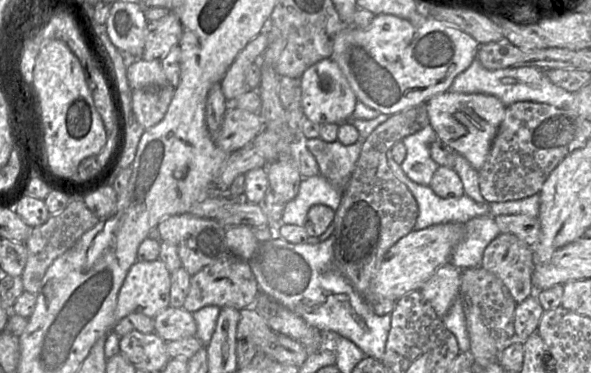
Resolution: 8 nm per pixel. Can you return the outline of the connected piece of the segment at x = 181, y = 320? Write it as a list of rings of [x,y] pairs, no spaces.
[[[169,305],[153,320],[155,333],[166,342],[193,337],[197,332],[193,314],[183,308],[174,308]]]

